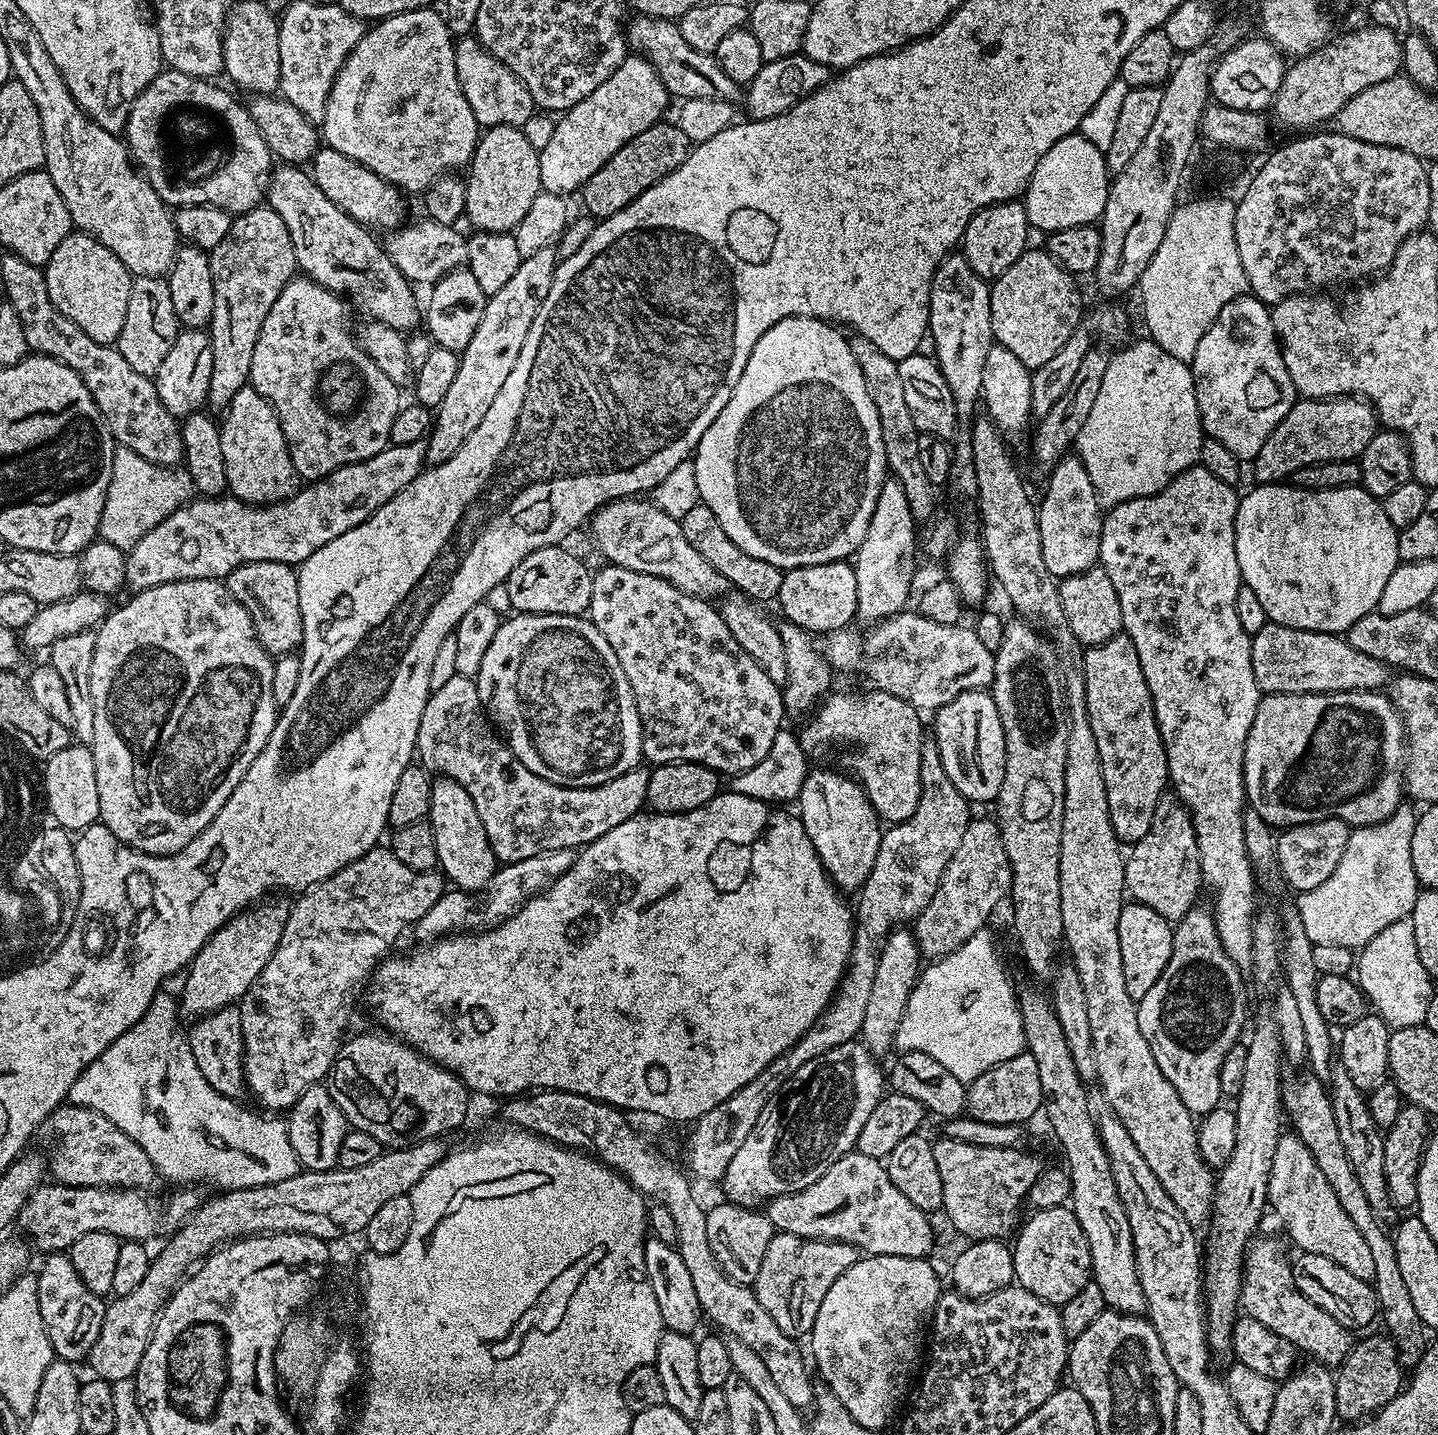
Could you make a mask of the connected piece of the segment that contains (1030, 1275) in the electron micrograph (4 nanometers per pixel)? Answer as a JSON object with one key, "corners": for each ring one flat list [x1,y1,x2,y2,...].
{"corners":[[1073,1211,1036,1212,1033,1217,1025,1225,1021,1225,1020,1232,1024,1236,1015,1237,1015,1247,1024,1248,1024,1280,1020,1286,1048,1304,1069,1305,1074,1295,1090,1282,1092,1276,1087,1236]]}

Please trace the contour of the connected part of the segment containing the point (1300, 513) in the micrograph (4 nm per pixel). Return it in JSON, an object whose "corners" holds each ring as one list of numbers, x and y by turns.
{"corners":[[1281,483,1255,485,1252,488,1245,497,1243,495,1239,499,1239,508,1235,518,1235,553,1238,554,1241,581,1256,593,1269,621,1286,625,1286,627,1339,635,1347,633,1350,626,1358,622,1358,619,1368,616,1380,606,1379,602,1388,584,1391,585,1393,572,1400,563,1398,552,1398,535,1400,532,1390,522,1381,501,1377,497,1372,496,1359,485,1338,487,1326,491,1310,491,1292,484]]}

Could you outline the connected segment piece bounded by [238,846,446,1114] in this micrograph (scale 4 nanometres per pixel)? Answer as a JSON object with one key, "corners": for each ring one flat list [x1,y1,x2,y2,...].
{"corners":[[377,846,371,848,365,856,358,858,350,866,338,870,338,874,334,874,323,880,321,884,307,889,297,899,301,900,297,904,291,905,288,921,282,930,282,938,278,942,270,962,266,962,266,966,262,966,262,974,258,974,258,978,254,978,250,990,246,990,246,994,238,1002,240,1021,242,1022,242,1042,244,1043,244,1082,250,1096,252,1092,253,1098,262,1107,273,1108,276,1111,273,1113,276,1114,280,1114,280,1111,283,1113,285,1110,291,1110,294,1102,306,1092,310,1085,321,1083,331,1073,332,1064,336,1060,336,1053,340,1051,340,1045,346,1036,344,1031,347,1030,348,1019,352,1016,352,999,355,998,356,991,359,988,361,991,365,987,366,981,376,971,376,965,391,953,388,951,391,950,392,943,403,934,404,927,407,924,408,927,415,925,416,921,422,918,422,914,426,914,426,910,430,910,430,906,434,906,434,902,438,902,438,898,445,890,446,880,439,871,419,872,418,870,410,870,410,866,398,862,398,858,394,858,394,854,387,847]]}

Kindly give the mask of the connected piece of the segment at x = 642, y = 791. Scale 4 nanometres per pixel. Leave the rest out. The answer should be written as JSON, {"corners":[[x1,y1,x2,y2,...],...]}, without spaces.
{"corners":[[455,675,429,695,418,722,416,752,429,773,448,776,474,798,474,810,482,818,486,838,500,864,522,862,522,858,541,856,546,851,579,850,602,838,606,830,622,826,626,818,645,807,651,776,647,767,637,766,593,788,563,788,538,778,518,762,494,731,478,698,475,679,470,676]]}

